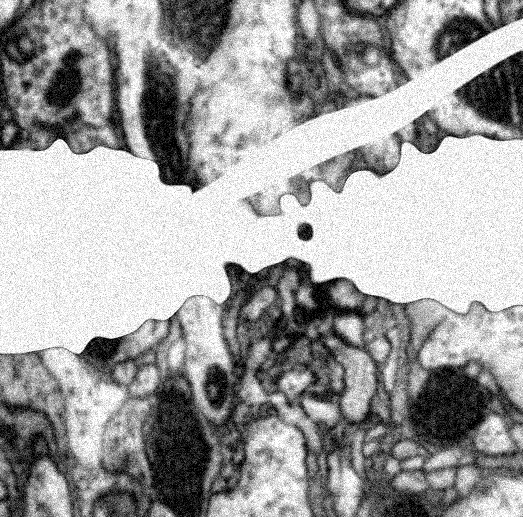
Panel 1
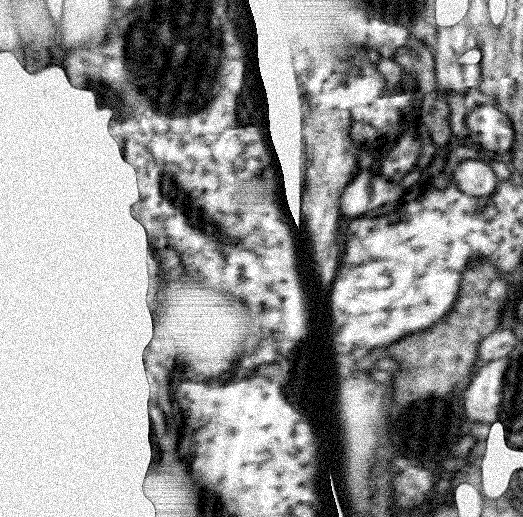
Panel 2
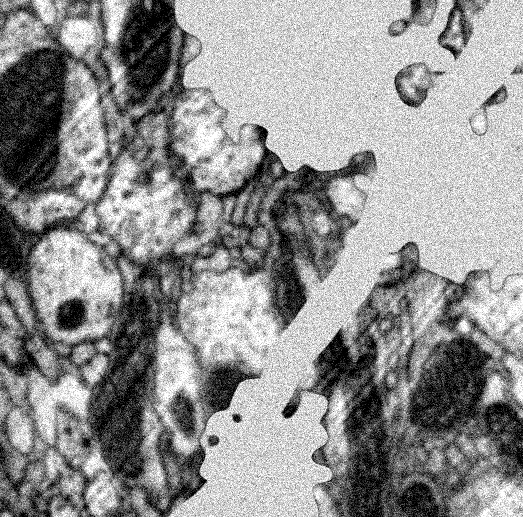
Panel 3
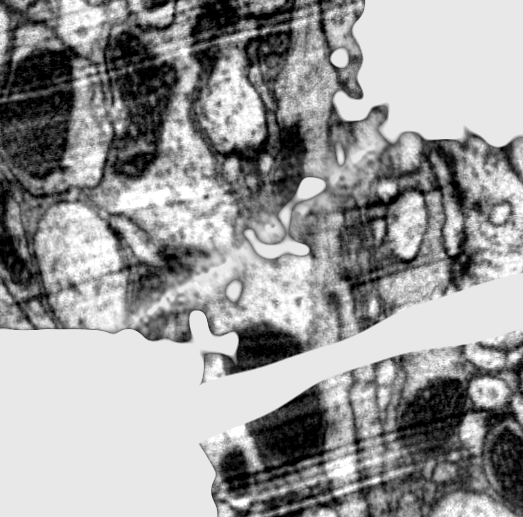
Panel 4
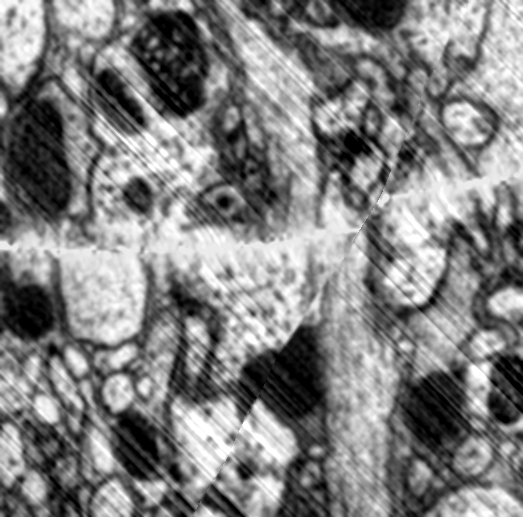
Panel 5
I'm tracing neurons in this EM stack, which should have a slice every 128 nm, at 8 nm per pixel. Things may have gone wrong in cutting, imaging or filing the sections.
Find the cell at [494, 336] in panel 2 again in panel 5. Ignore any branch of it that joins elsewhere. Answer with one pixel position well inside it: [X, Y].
[488, 342]

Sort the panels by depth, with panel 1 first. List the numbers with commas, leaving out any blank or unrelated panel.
1, 3, 4, 5, 2

